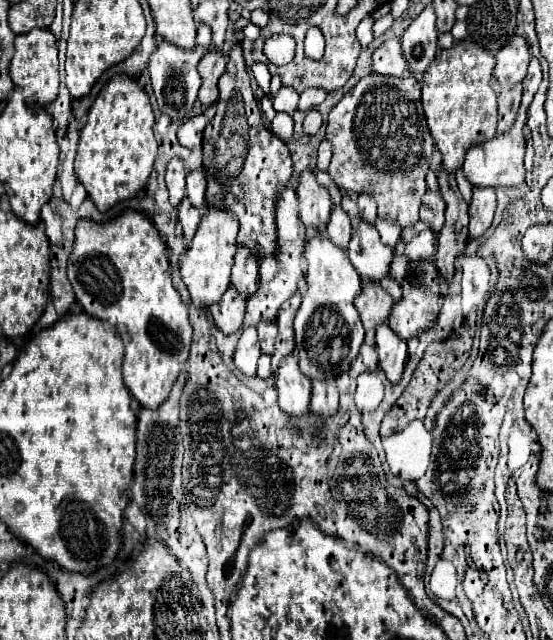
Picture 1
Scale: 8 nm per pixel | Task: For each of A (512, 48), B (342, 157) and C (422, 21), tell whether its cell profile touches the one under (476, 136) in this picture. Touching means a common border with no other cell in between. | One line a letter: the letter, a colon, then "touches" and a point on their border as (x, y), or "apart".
A: touches (494, 69)
B: touches (425, 116)
C: touches (431, 62)

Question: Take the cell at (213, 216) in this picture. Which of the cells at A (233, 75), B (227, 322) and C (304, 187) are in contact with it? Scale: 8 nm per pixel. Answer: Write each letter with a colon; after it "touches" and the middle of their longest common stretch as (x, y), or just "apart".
A: touches (233, 213)
B: touches (220, 297)
C: apart

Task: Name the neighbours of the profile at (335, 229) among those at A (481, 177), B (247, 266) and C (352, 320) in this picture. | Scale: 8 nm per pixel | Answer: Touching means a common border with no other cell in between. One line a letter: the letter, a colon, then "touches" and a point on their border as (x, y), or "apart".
A: apart
B: apart
C: touches (332, 241)

